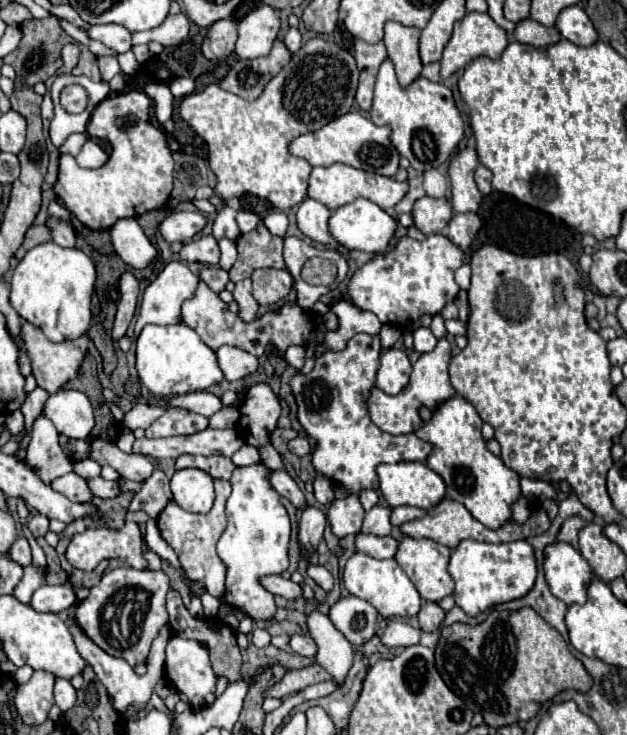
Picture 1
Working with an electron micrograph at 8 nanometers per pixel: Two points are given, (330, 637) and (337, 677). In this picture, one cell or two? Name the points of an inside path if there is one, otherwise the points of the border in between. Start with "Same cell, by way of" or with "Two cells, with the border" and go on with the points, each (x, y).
Same cell, by way of (340, 657)

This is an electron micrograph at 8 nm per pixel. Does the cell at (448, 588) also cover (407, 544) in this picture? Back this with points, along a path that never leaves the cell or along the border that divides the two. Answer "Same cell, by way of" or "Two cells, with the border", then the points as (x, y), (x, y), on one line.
Same cell, by way of (446, 578), (433, 569), (420, 553)

